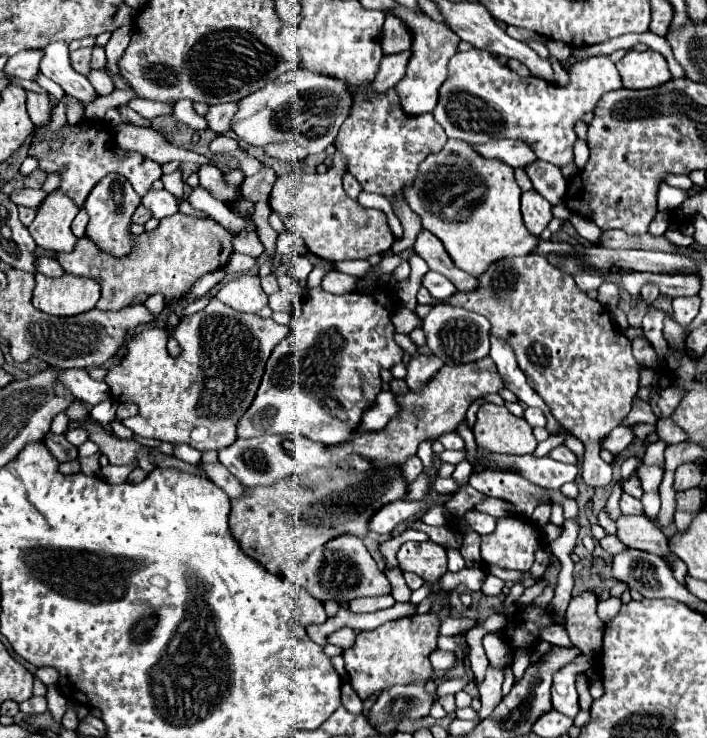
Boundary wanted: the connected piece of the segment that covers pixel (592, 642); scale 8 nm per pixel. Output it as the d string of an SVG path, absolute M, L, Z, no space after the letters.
M584 591L572 597L566 609L566 631L582 655L598 655L604 635L604 623L596 615L596 595Z

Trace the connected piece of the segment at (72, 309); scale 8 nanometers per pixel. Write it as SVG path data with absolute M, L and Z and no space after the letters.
M36 273L36 287L32 305L38 311L56 317L72 317L96 307L100 299L100 285L94 279L62 275L58 279Z

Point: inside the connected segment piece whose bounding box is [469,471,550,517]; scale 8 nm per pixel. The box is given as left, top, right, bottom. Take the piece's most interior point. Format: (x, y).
(511, 487)

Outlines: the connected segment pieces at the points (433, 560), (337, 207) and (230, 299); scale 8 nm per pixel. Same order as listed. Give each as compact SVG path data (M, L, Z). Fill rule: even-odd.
M434 541L424 543L404 543L398 551L398 567L402 571L416 573L424 579L426 585L430 585L430 593L436 595L431 611L439 612L445 607L451 606L448 591L440 589L438 583L442 575L448 571L448 557L446 549ZM444 591L446 595L440 597L438 593Z
M340 153L332 155L330 169L324 175L306 175L306 173L290 173L276 179L270 205L286 223L288 231L296 231L310 253L324 261L350 261L350 259L368 259L376 253L386 253L394 235L388 227L386 215L378 209L366 209L358 201L350 199L344 193L342 177L348 171L348 161L340 157Z
M236 275L222 285L216 299L242 313L258 313L268 305L268 295L260 287L260 279L256 275Z

